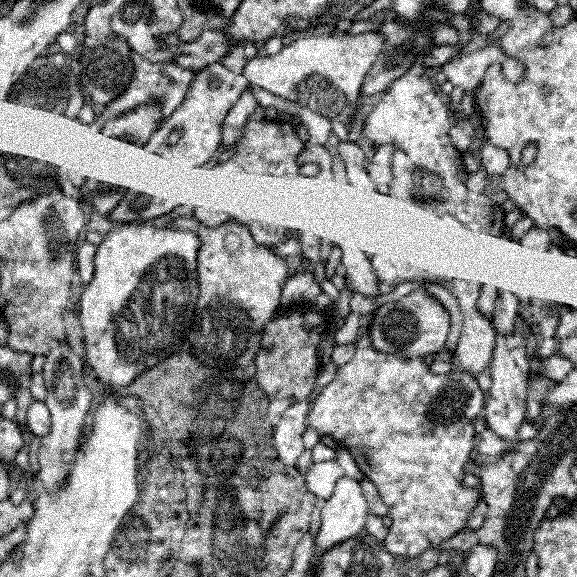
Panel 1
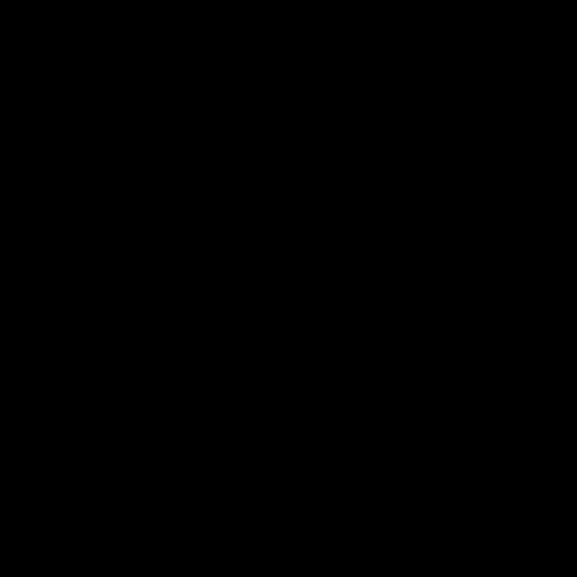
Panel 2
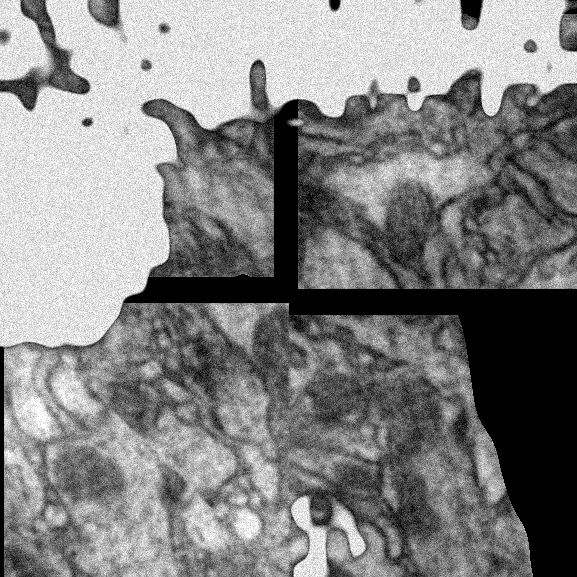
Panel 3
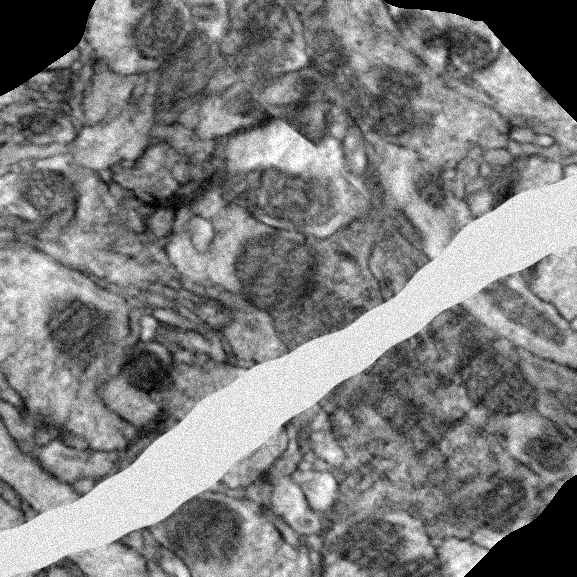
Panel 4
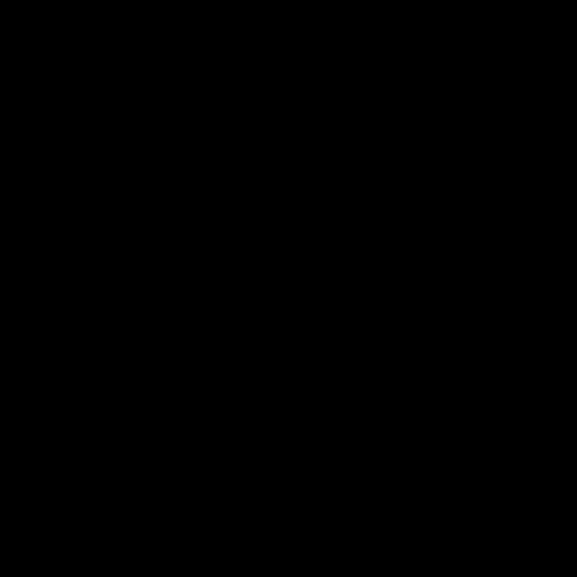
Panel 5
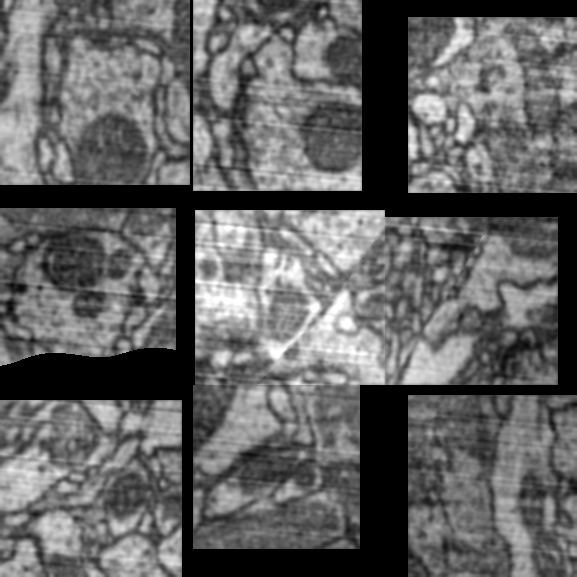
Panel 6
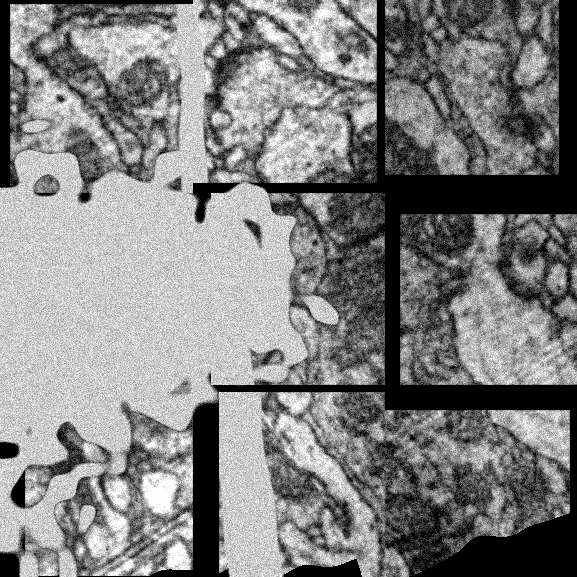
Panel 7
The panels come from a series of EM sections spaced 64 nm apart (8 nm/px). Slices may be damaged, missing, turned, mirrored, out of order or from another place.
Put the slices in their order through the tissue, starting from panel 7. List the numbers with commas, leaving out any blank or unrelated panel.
7, 1, 3, 4, 6

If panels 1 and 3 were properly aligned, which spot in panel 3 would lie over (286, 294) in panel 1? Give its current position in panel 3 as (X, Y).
(215, 329)

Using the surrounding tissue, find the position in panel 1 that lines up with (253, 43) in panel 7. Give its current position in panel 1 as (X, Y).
(266, 110)

